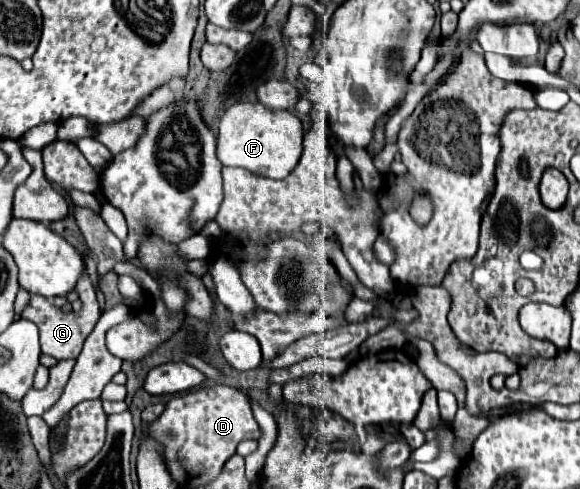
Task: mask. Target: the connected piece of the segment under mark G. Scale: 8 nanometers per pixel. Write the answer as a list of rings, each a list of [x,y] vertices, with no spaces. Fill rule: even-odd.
[[[88,275],[78,281],[78,293],[80,293],[80,301],[82,301],[80,313],[74,313],[74,311],[72,313],[62,313],[56,305],[52,305],[50,299],[40,297],[40,295],[32,295],[28,307],[22,313],[24,319],[38,325],[42,353],[46,353],[54,359],[76,359],[82,351],[84,339],[90,335],[96,321],[100,319],[100,305],[96,301],[96,293],[94,293],[94,287],[92,287],[92,281],[90,281]]]

